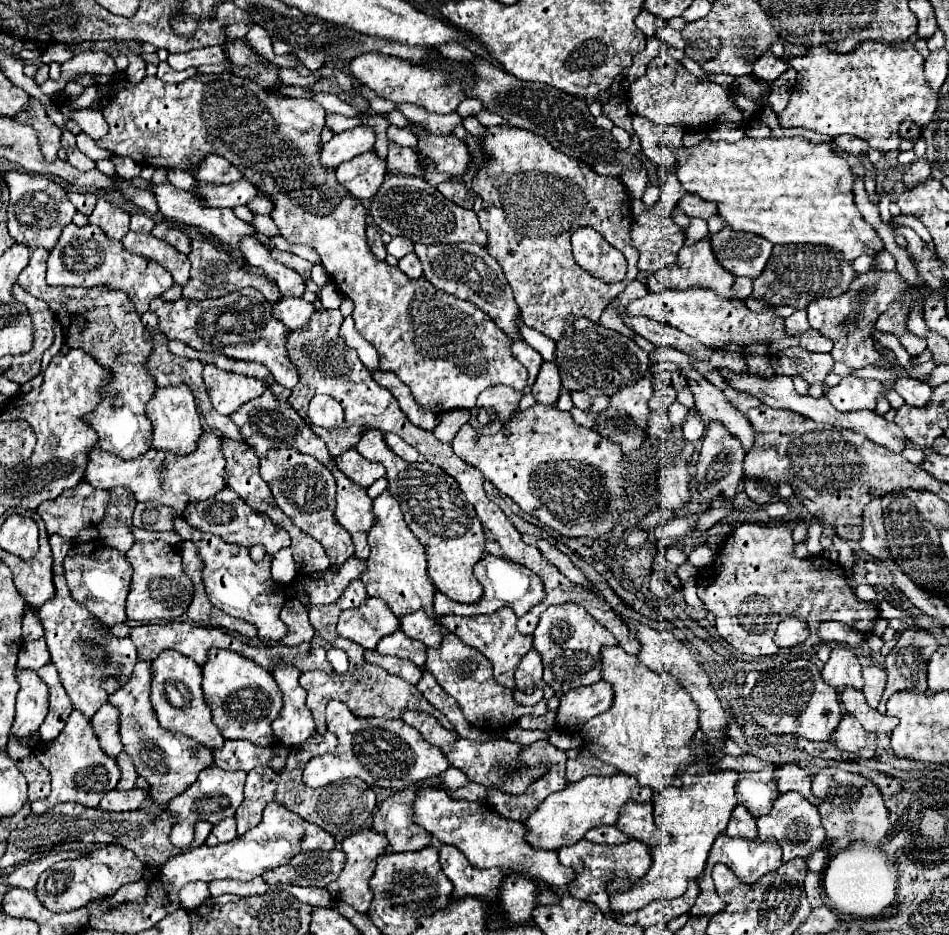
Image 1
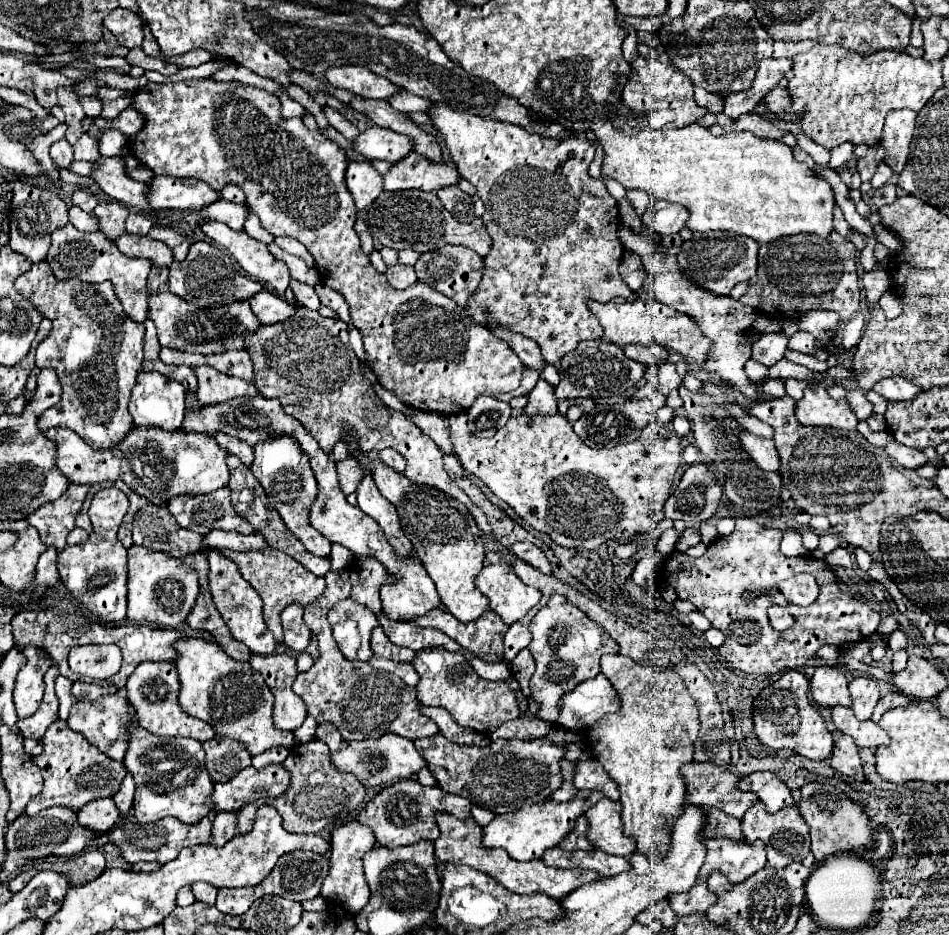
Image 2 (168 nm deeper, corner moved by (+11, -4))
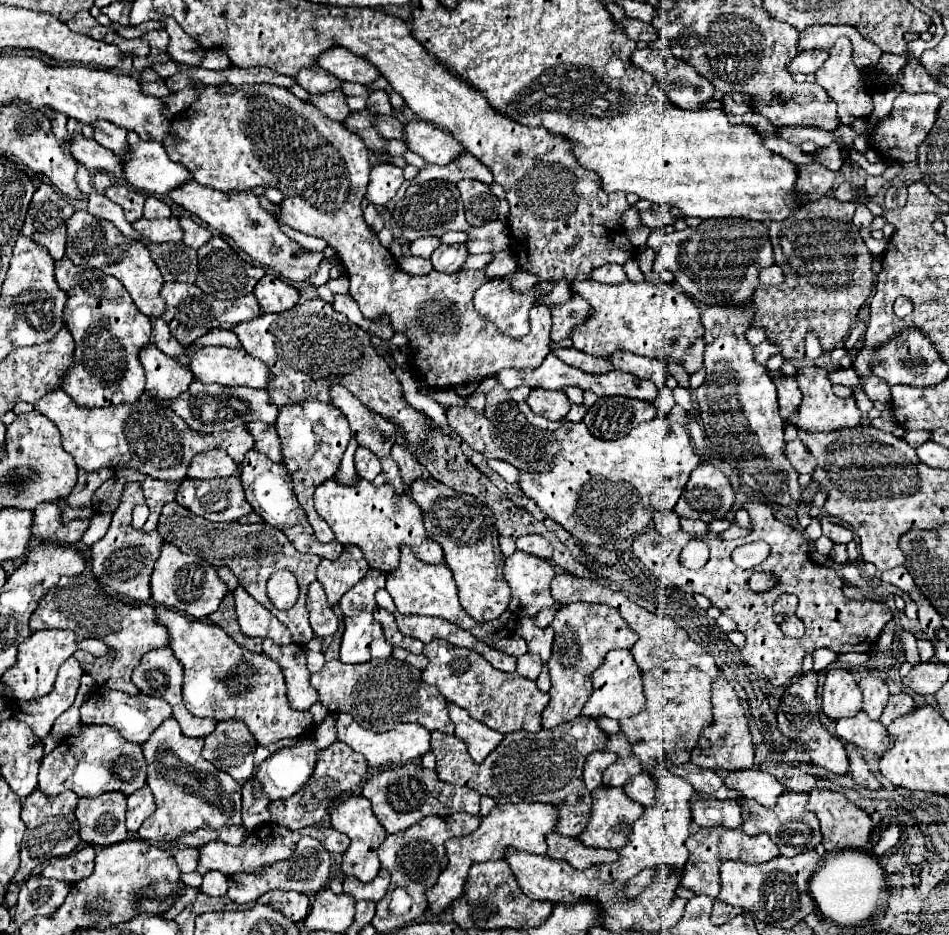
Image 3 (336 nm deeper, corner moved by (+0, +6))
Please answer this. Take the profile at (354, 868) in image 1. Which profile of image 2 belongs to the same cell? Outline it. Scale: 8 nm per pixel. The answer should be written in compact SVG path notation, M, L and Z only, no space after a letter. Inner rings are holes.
M352 821L352 823L340 825L332 831L330 845L332 845L330 847L332 869L330 869L330 875L324 879L320 895L330 903L340 905L346 913L356 915L370 899L370 889L368 889L368 883L364 879L364 871L362 871L362 857L376 845L374 833L370 829L366 829L366 825L358 825L356 821Z

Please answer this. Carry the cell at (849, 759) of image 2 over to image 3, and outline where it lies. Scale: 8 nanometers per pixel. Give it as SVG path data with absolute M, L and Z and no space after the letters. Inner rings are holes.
M845 745L847 755L849 755L849 773L857 785L863 789L881 789L881 783L875 779L875 775L869 771L869 765L865 759L859 755L859 751L851 745Z

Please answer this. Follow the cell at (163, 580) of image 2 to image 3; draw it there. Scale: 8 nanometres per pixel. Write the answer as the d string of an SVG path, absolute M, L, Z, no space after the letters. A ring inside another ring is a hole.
M169 543L163 545L159 563L155 565L151 577L151 601L155 605L163 605L167 609L175 609L183 615L199 619L217 611L225 595L227 595L227 585L219 579L217 569L211 567L203 557L181 553L175 545Z

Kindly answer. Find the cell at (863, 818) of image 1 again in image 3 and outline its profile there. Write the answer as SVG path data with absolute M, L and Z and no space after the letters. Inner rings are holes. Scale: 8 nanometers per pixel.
M819 789L811 791L807 811L815 813L819 823L821 823L821 833L823 833L821 843L823 843L825 851L831 853L831 851L841 851L841 849L863 849L867 845L871 829L873 829L873 821L869 819L869 815L865 811L855 807L841 793L819 791Z

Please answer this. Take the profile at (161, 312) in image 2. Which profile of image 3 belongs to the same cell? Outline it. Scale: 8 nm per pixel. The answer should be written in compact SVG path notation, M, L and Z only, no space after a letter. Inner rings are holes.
M165 283L161 289L161 297L165 299L165 313L163 313L163 321L169 325L171 335L181 343L181 345L189 345L195 339L199 339L201 335L205 335L207 331L219 327L219 329L231 329L235 327L235 323L243 323L249 319L255 319L261 309L259 303L255 299L253 293L243 295L239 299L217 299L213 295L207 295L205 291L199 291L197 285L187 285L187 283Z

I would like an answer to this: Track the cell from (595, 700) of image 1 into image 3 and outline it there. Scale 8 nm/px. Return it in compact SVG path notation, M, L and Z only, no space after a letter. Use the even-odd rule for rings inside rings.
M615 649L609 651L605 663L595 671L591 677L593 681L593 695L583 707L583 715L587 717L611 717L611 719L627 719L645 709L645 695L643 695L643 675L631 655L629 649Z

